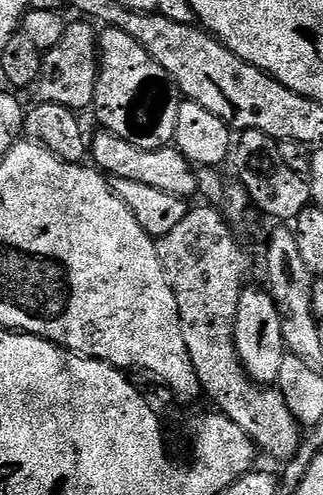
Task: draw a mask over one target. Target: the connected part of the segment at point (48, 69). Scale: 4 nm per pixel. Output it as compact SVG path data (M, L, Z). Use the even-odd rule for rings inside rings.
M75 21L79 22L67 22L65 36L57 40L52 50L44 53L39 81L35 83L33 93L38 101L61 104L70 110L83 112L95 101L95 85L99 75L99 35L90 21Z

